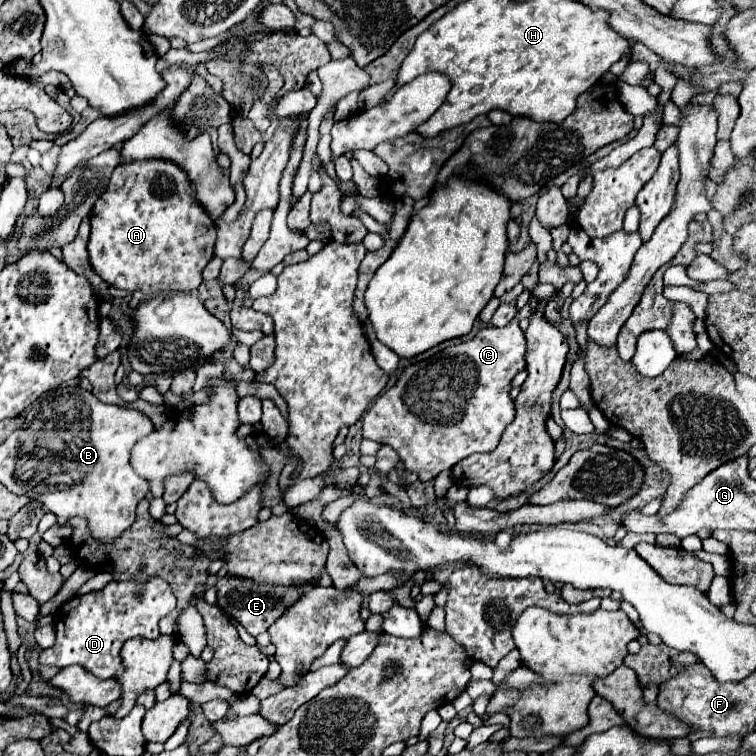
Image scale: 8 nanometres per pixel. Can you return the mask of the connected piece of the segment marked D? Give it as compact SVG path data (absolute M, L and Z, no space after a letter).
M152 578L142 596L136 596L138 582L110 582L100 592L74 596L56 612L56 642L52 648L40 650L38 662L44 666L66 668L72 664L82 666L94 676L106 680L122 674L120 648L126 640L142 636L154 640L160 636L158 620L176 608L176 598L162 578Z

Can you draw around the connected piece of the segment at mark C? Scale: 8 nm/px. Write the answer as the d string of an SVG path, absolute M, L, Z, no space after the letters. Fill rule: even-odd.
M539 284L531 292L530 300L520 309L520 316L514 318L504 328L482 328L472 340L454 344L438 352L436 356L416 362L408 366L394 388L390 388L384 396L376 398L376 402L362 416L362 436L374 440L378 444L388 444L396 450L406 470L416 472L420 482L434 480L442 470L450 470L454 464L464 460L476 452L492 452L506 426L514 420L514 402L510 398L510 382L512 378L526 368L526 338L519 327L520 320L531 316L531 298L553 296L555 289L550 284ZM436 390L446 390L448 398L436 398Z

